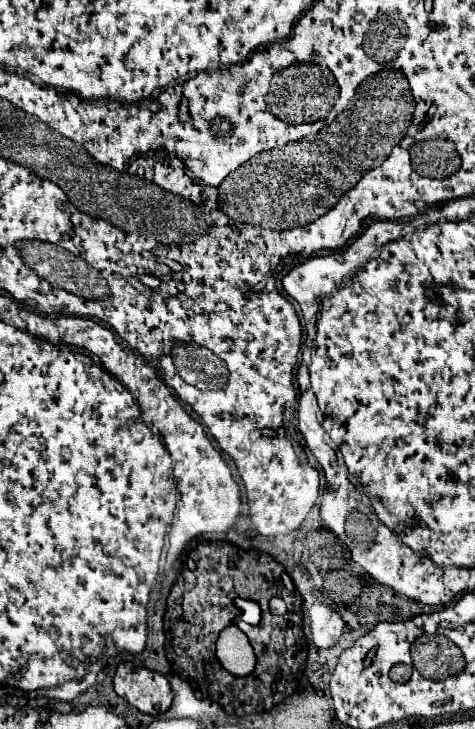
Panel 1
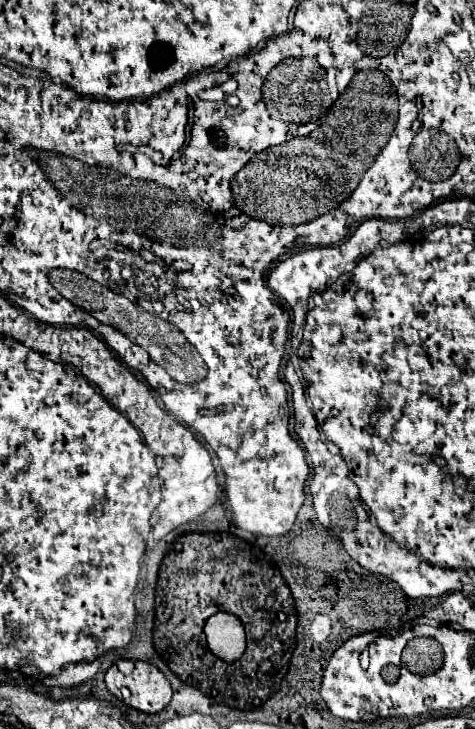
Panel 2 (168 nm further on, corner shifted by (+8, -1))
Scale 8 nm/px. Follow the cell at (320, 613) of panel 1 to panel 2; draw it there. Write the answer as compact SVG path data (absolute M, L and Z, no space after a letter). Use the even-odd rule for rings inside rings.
M315 615L315 619L311 621L311 637L317 643L323 643L331 633L331 619L327 615Z

